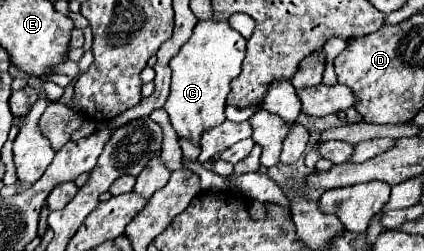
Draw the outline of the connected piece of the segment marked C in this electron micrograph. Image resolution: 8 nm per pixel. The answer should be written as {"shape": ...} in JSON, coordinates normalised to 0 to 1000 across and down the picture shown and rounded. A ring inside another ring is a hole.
{"shape":[[[467,84],[453,147],[406,227],[406,363],[387,418],[401,458],[401,490],[420,546],[467,570],[476,530],[533,482],[528,426],[542,371],[542,331],[566,291],[566,259],[580,203],[580,155],[542,108],[538,84]]]}

